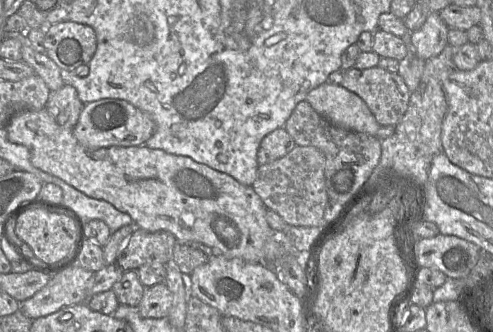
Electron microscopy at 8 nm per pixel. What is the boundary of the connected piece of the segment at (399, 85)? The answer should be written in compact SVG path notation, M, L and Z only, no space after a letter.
M378 66L362 70L352 67L343 71L341 86L362 98L380 126L396 126L407 111L411 96L406 83L397 72L391 73Z

